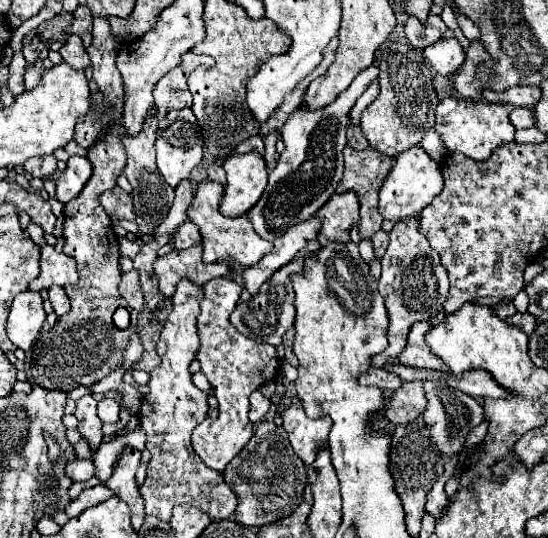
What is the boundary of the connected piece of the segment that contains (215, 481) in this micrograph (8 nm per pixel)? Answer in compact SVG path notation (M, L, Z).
M182 278L172 296L172 312L166 318L164 330L158 340L158 354L162 364L150 372L148 388L150 392L142 398L138 410L140 428L146 432L146 450L152 454L148 464L148 476L140 486L140 494L146 504L146 514L156 516L164 522L170 520L172 508L176 504L192 504L204 510L212 520L228 518L236 508L236 496L226 486L224 476L206 468L192 448L192 430L208 414L208 396L198 390L192 382L188 370L190 362L196 358L200 348L200 336L196 328L196 318L200 314L200 302L204 298L204 286L194 286L192 280Z

